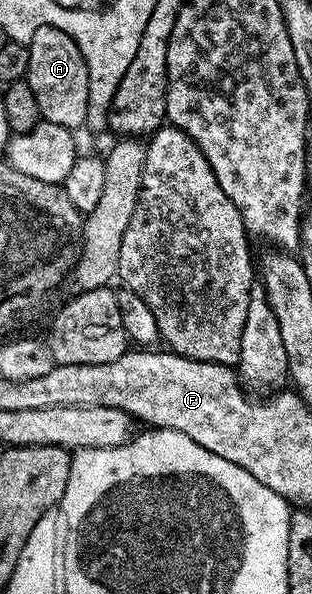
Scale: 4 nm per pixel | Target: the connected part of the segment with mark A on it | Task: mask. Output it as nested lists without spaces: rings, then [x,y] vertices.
[[[42,27],[38,28],[34,39],[28,44],[28,52],[30,69],[27,83],[37,101],[39,118],[66,128],[83,128],[88,121],[90,81],[86,61],[78,45],[62,29]]]

